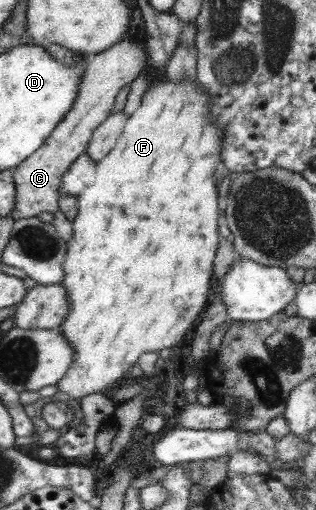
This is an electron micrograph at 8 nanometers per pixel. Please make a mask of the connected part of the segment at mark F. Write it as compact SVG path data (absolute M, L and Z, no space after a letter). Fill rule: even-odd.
M161 75L143 93L140 105L127 116L122 134L118 136L115 146L108 152L108 155L96 162L95 179L85 187L75 198L77 199L77 214L72 223L72 239L68 241L67 258L63 260L63 282L60 284L67 293L66 319L58 327L58 332L64 335L74 351L74 359L68 367L66 374L56 382L57 391L66 393L70 399L80 401L82 397L90 393L108 393L118 387L118 381L122 379L124 371L128 371L142 353L148 351L160 351L168 349L182 339L190 323L196 319L198 311L202 309L202 303L206 301L206 291L208 291L208 279L212 275L212 261L218 243L218 233L216 233L216 185L214 185L214 169L220 161L218 151L222 148L222 129L210 123L208 119L208 95L204 93L204 87L198 83L172 83L170 79Z

